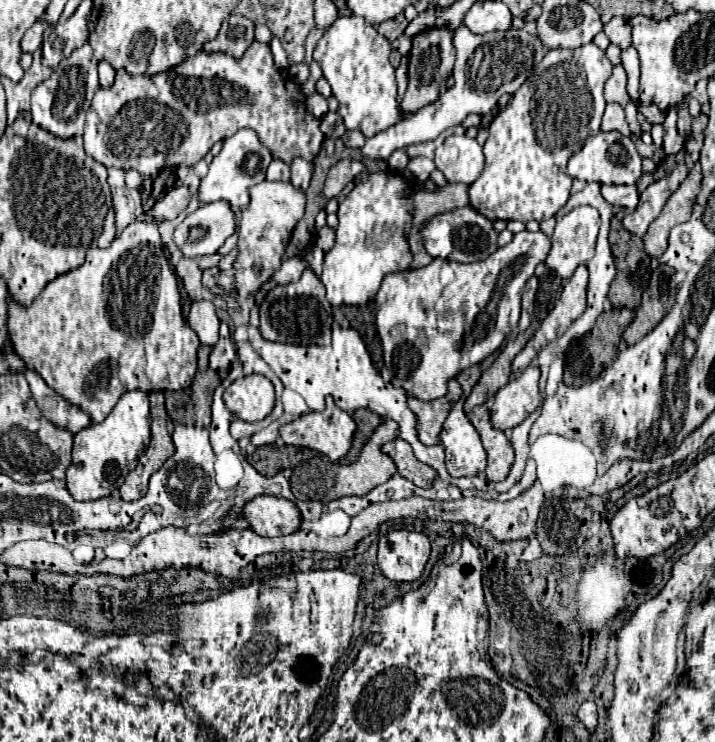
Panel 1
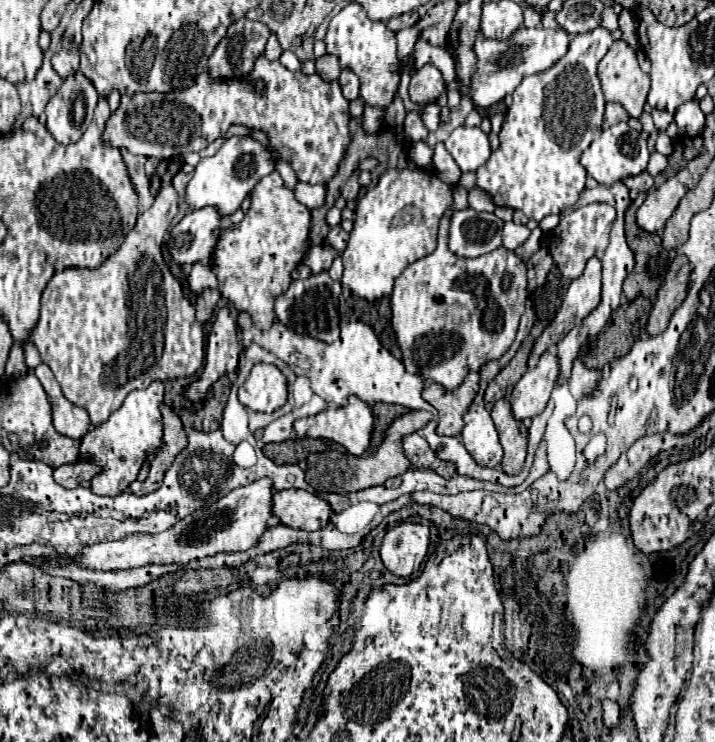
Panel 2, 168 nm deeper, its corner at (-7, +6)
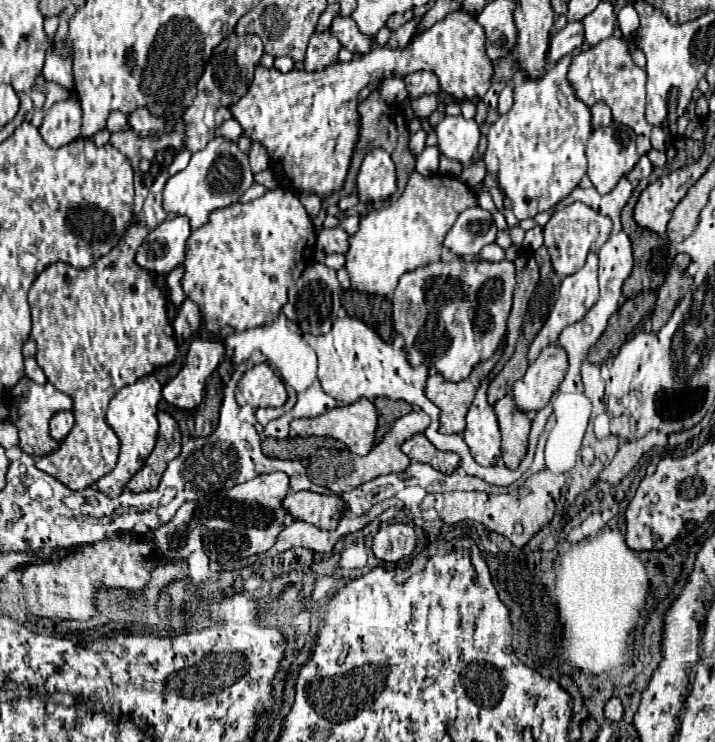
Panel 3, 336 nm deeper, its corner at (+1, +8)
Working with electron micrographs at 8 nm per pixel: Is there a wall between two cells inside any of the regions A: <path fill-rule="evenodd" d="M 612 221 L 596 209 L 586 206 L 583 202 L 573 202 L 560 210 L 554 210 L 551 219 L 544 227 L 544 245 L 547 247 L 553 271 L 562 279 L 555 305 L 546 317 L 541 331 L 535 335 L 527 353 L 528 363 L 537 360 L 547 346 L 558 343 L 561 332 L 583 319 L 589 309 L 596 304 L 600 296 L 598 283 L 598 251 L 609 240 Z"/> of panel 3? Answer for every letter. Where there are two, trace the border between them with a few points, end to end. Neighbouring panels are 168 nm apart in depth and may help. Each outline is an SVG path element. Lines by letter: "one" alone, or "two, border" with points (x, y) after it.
A: two, border (597, 253), (592, 251), (586, 257), (581, 267), (562, 279)

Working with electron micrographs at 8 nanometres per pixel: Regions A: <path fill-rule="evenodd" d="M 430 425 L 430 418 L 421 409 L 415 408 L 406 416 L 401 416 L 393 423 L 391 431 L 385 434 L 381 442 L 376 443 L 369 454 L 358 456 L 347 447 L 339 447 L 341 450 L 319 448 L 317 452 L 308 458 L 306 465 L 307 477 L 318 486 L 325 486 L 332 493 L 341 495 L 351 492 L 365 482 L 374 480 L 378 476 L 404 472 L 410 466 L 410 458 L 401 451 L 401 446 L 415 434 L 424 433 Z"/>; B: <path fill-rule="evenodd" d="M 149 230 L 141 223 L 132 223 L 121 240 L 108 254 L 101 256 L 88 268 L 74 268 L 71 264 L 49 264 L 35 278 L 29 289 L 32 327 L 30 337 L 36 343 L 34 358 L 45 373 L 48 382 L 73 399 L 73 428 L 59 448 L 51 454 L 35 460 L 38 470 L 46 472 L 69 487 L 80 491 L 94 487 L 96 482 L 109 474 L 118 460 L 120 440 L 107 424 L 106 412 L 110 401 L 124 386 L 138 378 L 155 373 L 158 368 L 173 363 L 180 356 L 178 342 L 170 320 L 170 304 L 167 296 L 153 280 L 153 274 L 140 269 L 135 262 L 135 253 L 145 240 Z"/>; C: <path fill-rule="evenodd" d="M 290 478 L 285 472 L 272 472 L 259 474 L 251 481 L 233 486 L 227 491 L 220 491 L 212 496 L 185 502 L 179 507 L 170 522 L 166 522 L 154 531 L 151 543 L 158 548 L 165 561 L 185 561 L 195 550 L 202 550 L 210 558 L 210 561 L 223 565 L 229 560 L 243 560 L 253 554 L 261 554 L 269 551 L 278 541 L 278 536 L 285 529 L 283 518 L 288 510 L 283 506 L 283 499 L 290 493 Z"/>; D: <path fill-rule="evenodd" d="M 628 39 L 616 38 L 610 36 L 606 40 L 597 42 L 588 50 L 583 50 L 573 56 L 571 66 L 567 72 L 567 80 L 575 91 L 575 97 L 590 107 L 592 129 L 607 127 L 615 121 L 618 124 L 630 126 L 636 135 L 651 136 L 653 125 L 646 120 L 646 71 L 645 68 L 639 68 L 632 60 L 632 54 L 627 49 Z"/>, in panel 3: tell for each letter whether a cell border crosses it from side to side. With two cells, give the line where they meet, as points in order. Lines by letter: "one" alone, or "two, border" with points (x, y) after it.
A: one
B: one
C: one
D: two, border (589, 106), (597, 101), (603, 101), (610, 109), (613, 121)

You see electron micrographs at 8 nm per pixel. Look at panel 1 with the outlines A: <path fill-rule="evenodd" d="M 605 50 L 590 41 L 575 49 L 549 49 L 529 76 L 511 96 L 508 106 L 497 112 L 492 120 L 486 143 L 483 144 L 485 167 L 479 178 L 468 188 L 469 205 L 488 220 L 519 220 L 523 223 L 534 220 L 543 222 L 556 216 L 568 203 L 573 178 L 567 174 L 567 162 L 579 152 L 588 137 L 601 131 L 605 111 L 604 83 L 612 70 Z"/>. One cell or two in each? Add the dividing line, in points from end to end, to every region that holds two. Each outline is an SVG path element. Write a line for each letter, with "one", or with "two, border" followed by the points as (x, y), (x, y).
A: one

